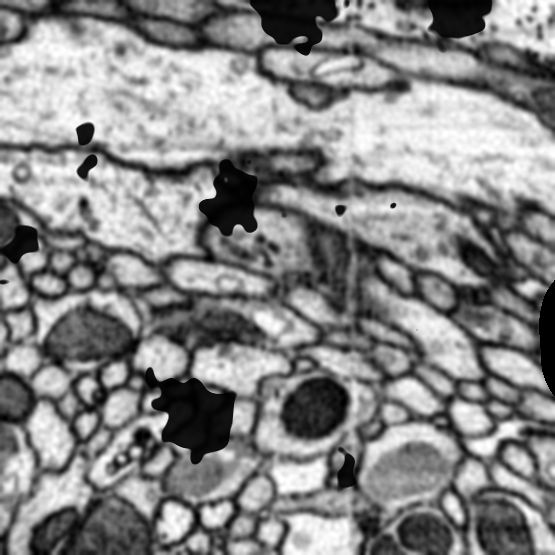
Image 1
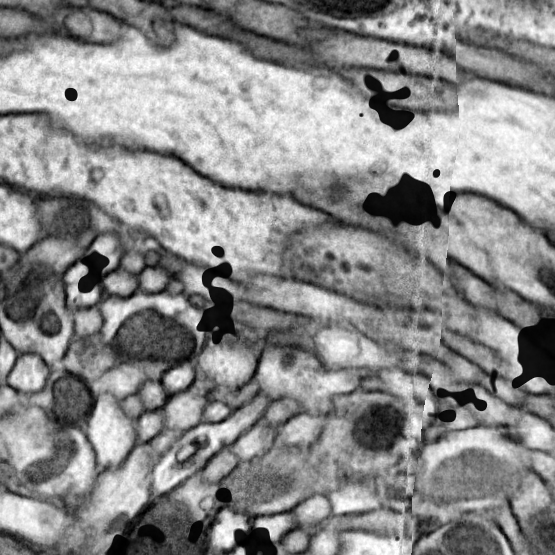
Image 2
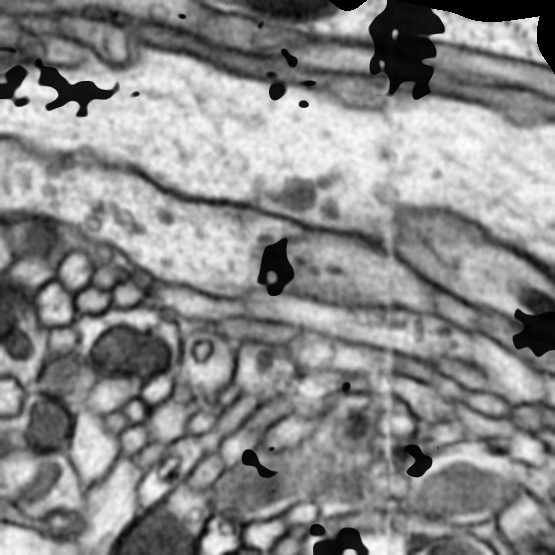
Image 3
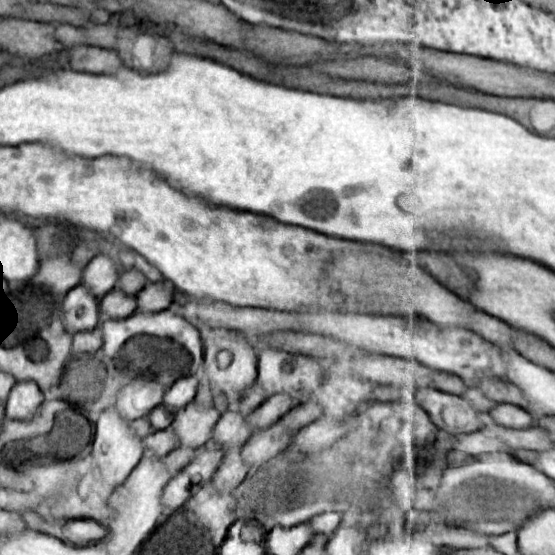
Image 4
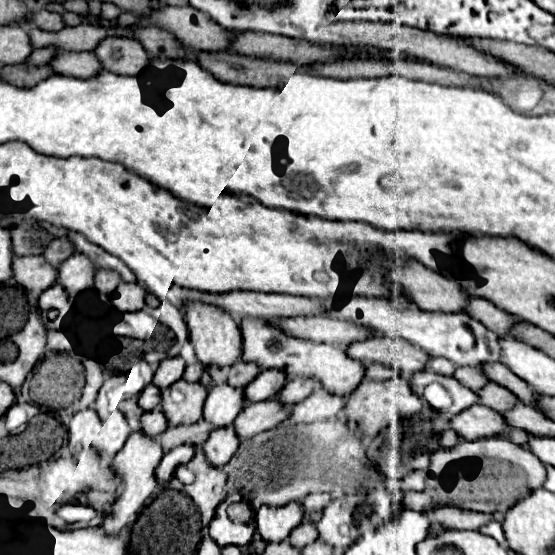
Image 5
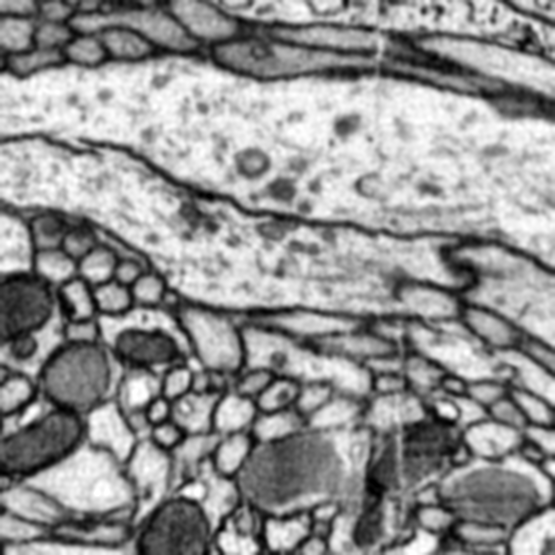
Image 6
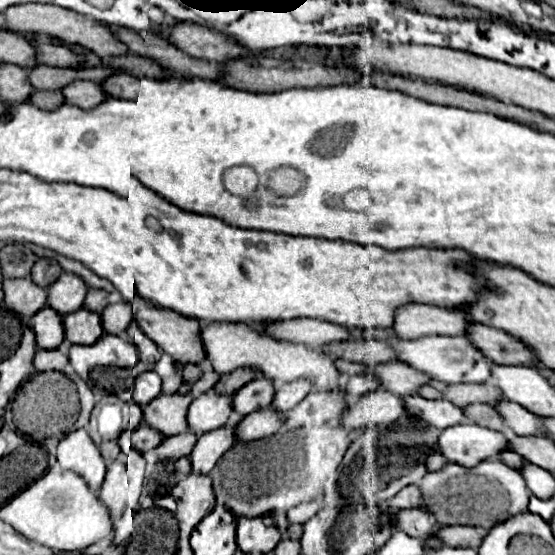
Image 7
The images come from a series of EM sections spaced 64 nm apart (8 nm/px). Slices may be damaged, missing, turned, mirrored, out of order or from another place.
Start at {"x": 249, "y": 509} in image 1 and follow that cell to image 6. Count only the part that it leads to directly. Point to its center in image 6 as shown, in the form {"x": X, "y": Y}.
{"x": 325, "y": 513}

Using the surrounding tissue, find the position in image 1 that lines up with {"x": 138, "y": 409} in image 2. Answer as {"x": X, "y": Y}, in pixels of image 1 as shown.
{"x": 79, "y": 404}

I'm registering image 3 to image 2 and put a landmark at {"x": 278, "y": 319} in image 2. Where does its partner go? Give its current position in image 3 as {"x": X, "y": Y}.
{"x": 251, "y": 328}

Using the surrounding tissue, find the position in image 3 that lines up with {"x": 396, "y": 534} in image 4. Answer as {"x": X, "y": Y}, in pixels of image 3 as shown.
{"x": 376, "y": 524}

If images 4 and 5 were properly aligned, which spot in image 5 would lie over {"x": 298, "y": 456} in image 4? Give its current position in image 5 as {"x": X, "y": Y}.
{"x": 283, "y": 437}

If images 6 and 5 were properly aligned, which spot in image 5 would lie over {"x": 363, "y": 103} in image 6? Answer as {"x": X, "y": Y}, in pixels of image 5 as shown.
{"x": 380, "y": 98}

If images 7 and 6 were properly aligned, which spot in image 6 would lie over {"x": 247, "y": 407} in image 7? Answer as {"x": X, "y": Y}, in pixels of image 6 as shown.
{"x": 277, "y": 401}

